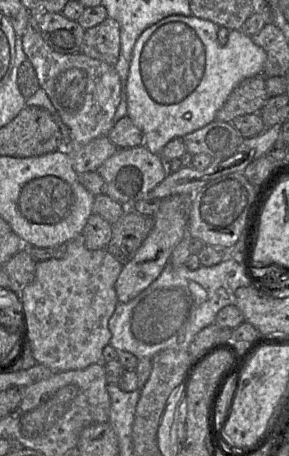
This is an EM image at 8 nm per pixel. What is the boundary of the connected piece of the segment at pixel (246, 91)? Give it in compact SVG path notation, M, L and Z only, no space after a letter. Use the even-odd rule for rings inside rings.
M261 74L241 81L216 113L215 120L231 122L240 115L259 113L269 98L265 79Z

